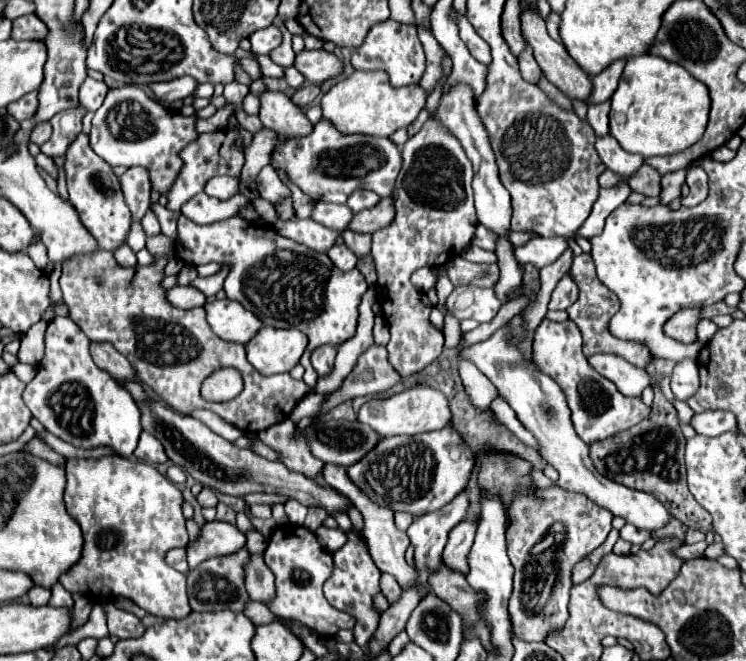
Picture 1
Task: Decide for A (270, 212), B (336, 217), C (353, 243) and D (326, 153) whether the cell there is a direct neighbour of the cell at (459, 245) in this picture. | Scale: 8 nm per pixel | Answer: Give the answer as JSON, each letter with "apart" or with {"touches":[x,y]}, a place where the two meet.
{"A":"apart","B":"apart","C":{"touches":[371,243]},"D":{"touches":[398,172]}}

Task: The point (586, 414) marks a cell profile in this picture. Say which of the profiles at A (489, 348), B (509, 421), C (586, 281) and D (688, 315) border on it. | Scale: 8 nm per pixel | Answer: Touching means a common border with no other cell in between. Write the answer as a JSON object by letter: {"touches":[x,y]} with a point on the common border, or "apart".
{"A":{"touches":[565,400]},"B":"apart","C":{"touches":[580,336]},"D":"apart"}

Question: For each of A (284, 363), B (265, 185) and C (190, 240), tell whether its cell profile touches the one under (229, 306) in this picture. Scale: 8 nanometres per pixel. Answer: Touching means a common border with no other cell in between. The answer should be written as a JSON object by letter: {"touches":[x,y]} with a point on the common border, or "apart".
{"A":{"touches":[255,333]},"B":"apart","C":{"touches":[246,309]}}

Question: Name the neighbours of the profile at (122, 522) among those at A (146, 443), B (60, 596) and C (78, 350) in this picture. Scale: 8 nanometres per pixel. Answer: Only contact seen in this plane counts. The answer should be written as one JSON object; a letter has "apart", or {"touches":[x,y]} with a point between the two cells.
{"A":{"touches":[143,461]},"B":{"touches":[65,588]},"C":{"touches":[121,456]}}

